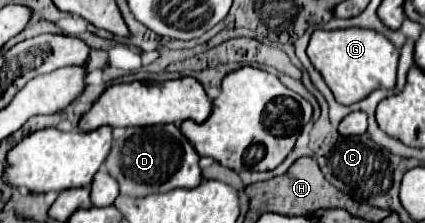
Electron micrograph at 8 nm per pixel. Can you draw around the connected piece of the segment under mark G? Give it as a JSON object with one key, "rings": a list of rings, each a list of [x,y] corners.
{"rings":[[[361,27],[341,31],[313,31],[309,47],[309,61],[321,73],[327,87],[333,91],[335,101],[341,105],[353,105],[365,99],[375,89],[393,89],[399,51],[381,33]]]}

